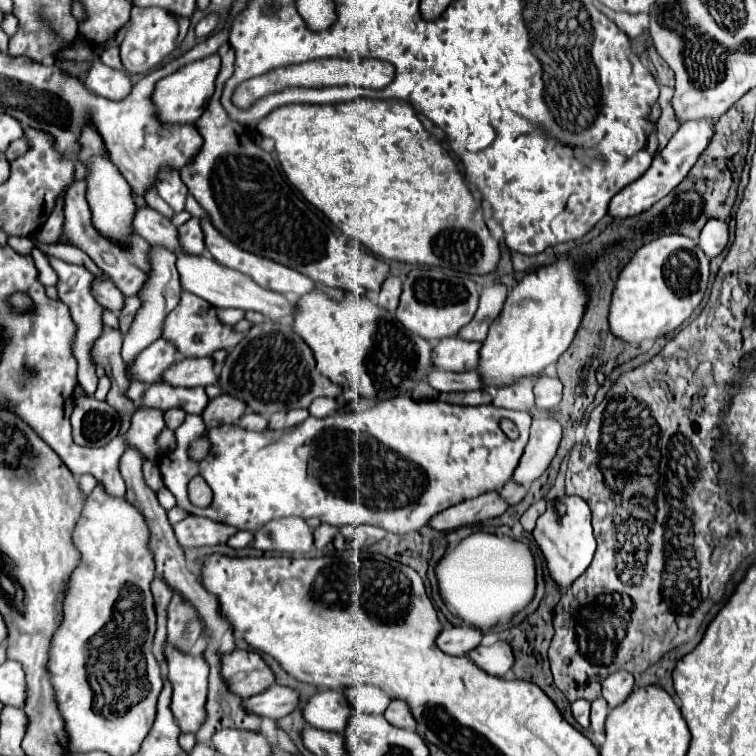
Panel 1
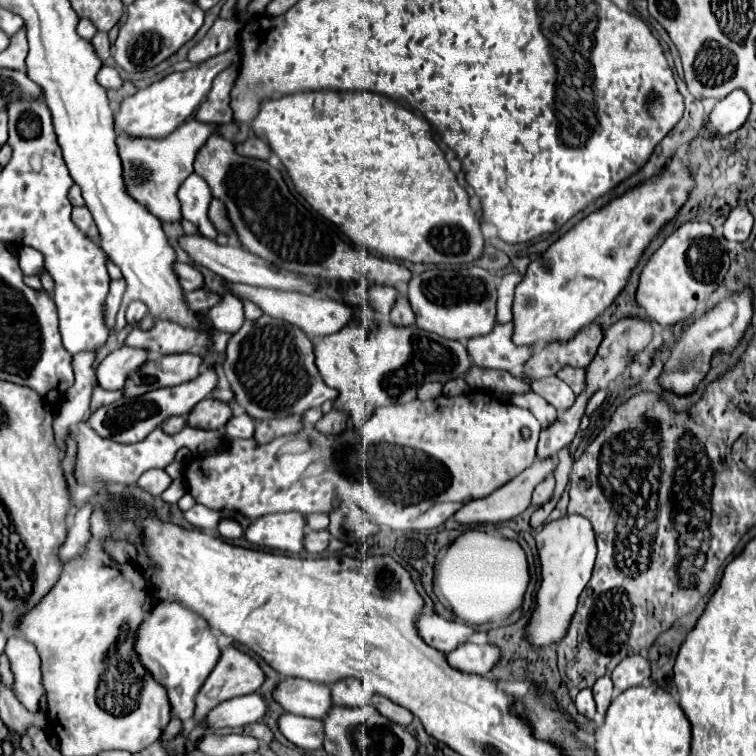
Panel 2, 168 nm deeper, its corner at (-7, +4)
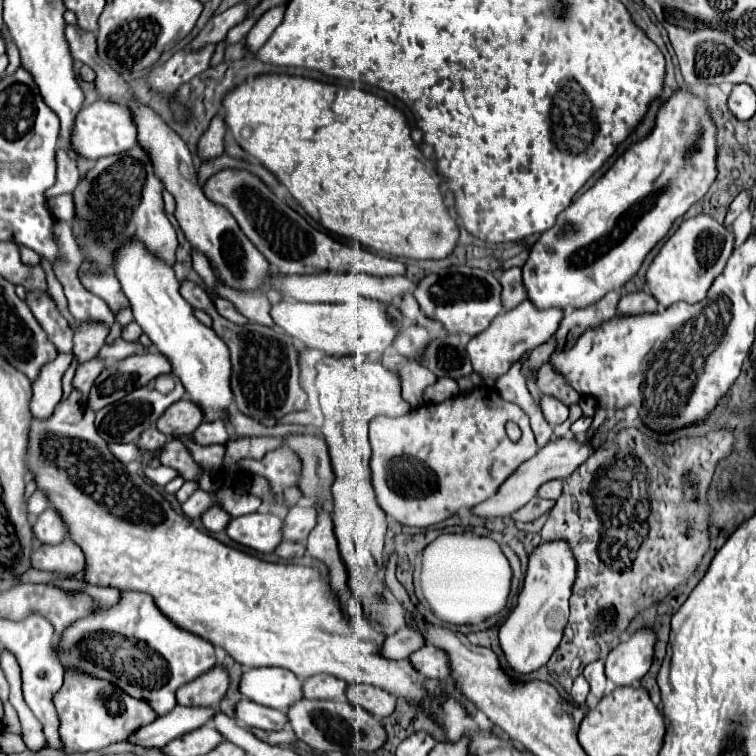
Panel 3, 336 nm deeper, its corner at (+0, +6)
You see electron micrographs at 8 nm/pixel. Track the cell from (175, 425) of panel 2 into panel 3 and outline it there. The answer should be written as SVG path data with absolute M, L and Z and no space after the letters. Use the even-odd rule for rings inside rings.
M155 427L143 431L137 441L137 447L141 447L141 451L157 451L163 445L165 445L165 435L159 433Z

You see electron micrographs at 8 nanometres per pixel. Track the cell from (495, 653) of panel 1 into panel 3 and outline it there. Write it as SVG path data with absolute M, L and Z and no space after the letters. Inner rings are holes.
M425 645L417 651L413 651L413 655L409 655L409 663L411 667L415 667L415 671L423 677L423 679L447 679L449 673L449 661L447 655L431 645Z

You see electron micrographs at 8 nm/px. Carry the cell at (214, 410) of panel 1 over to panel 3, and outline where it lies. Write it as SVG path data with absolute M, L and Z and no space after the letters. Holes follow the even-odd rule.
M181 399L177 403L173 403L173 407L169 407L161 419L157 419L157 429L167 435L167 439L171 437L187 437L189 433L193 433L199 425L203 423L203 413L197 405L193 405L187 399Z

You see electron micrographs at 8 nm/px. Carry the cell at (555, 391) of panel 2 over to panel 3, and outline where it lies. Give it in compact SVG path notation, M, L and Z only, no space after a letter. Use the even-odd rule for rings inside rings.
M541 395L541 411L543 411L545 421L551 427L555 427L567 419L567 407L559 399L549 397L549 395Z

